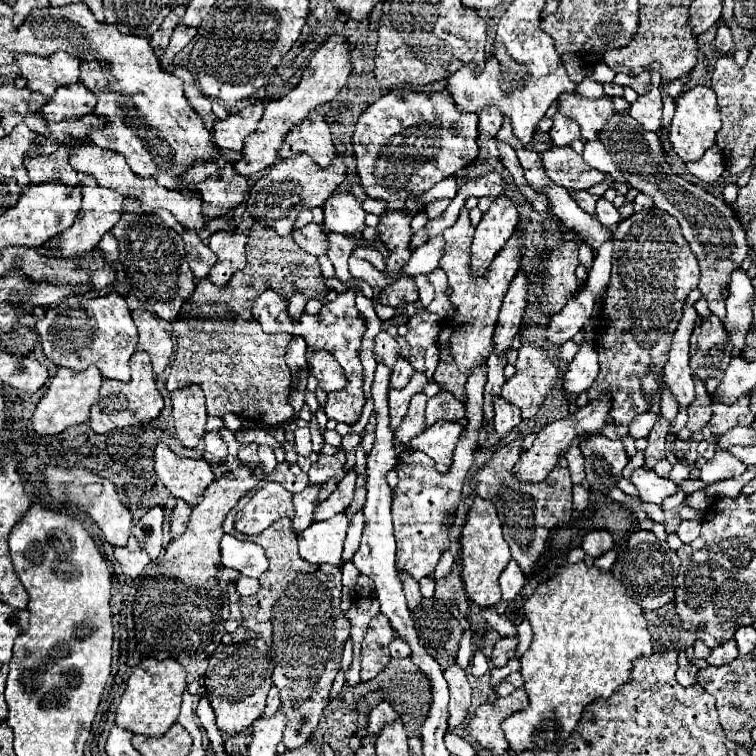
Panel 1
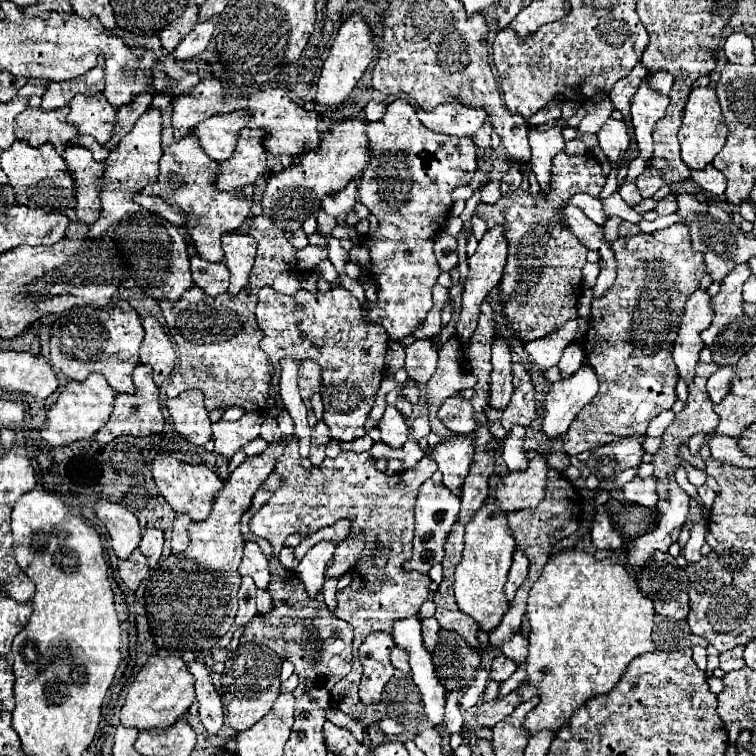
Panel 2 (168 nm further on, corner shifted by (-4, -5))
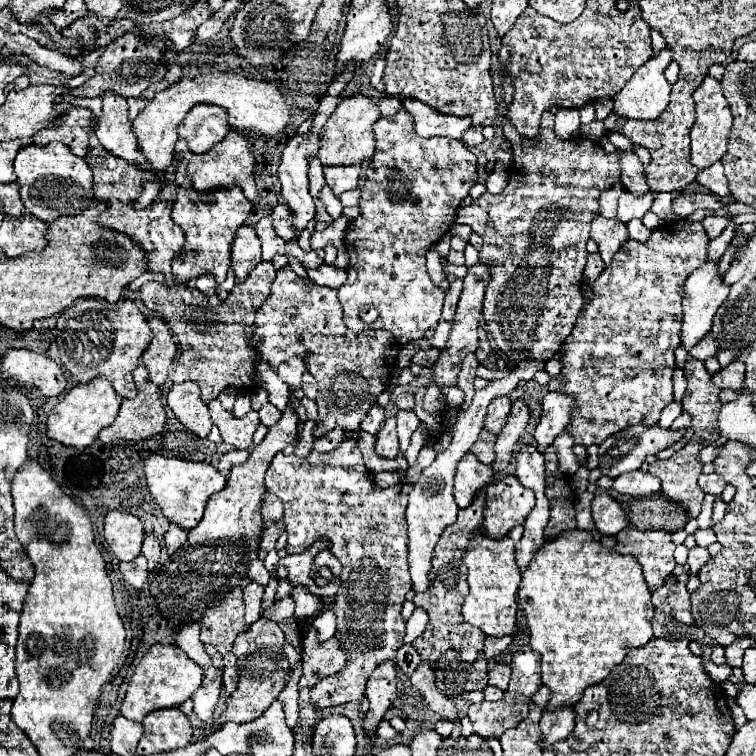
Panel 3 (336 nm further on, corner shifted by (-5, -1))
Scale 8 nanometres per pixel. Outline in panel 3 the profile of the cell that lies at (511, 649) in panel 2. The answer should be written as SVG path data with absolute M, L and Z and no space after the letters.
M530 646L520 648L518 652L512 654L512 680L508 690L504 692L504 698L498 702L480 702L480 704L470 704L468 708L468 718L474 726L474 732L478 736L488 736L488 738L500 738L504 730L516 726L524 716L528 716L528 704L532 700L532 694L540 688L540 654L534 652Z

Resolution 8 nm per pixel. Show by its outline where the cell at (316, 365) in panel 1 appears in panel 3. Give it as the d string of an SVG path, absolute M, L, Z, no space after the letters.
M290 358L288 362L280 364L280 368L278 368L278 376L292 388L302 386L302 374L304 372L306 372L306 364L300 358Z

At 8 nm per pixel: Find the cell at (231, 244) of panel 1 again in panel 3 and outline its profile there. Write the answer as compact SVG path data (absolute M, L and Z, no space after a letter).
M240 226L232 242L232 268L236 272L236 282L244 282L248 272L262 260L260 240L252 226Z

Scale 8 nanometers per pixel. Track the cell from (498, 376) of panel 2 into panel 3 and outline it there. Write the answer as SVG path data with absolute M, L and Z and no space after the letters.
M496 396L490 406L488 406L488 416L484 422L484 428L490 430L492 434L498 434L500 428L506 424L506 416L510 412L512 400L508 396Z

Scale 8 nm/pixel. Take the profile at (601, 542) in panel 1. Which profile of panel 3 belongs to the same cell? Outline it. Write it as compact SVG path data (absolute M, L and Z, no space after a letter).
M606 492L594 496L592 518L594 518L598 532L604 536L616 536L620 530L624 530L628 526L628 520L626 520L620 504Z

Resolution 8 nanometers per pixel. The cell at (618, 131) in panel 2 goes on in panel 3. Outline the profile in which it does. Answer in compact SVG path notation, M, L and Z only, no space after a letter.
M618 150L620 156L620 166L622 166L622 184L626 190L634 192L634 194L642 194L648 192L648 184L644 180L644 166L638 160L638 156L630 150Z

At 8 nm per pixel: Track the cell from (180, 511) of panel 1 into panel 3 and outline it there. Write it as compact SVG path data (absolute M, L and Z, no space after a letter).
M172 524L170 530L166 532L166 548L168 548L168 552L174 552L176 548L180 548L186 542L186 534L188 532L184 528L180 528L178 524Z

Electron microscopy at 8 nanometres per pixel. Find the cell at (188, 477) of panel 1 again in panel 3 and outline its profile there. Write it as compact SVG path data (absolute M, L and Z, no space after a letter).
M150 454L144 462L146 482L148 488L162 508L164 516L170 518L170 522L180 524L182 528L190 530L194 528L204 514L206 502L212 494L224 490L226 478L210 464L206 462L190 462L190 460L178 460L178 458L164 458L160 454Z

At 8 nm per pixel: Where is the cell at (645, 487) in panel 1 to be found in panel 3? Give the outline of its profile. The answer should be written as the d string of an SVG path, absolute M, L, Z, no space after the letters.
M640 470L618 476L614 480L612 486L616 492L620 494L628 494L628 496L652 496L660 492L660 480L656 480L656 476L652 474L644 474Z

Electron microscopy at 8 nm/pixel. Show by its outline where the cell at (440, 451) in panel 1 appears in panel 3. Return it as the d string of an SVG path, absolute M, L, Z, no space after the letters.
M466 452L460 460L454 476L454 498L460 508L472 502L472 496L492 484L494 470L488 464L482 464L472 452Z

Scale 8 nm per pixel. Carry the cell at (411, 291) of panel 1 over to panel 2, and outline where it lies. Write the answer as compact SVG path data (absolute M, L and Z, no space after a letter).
M397 98L387 106L387 114L367 124L367 134L371 140L371 160L363 170L361 184L359 184L359 202L367 206L367 210L377 216L379 228L367 242L367 236L361 238L361 244L369 248L371 256L371 278L377 284L377 300L367 302L363 308L363 320L371 320L371 324L381 324L393 342L411 336L425 320L427 312L433 308L431 288L439 276L439 264L433 254L433 242L439 232L445 230L449 210L453 206L451 192L457 186L471 184L477 162L475 162L475 144L473 138L455 138L443 136L437 132L427 132L427 128L419 122L415 108Z

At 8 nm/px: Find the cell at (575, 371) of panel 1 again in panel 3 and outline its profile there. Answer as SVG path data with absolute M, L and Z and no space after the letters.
M548 392L542 400L542 416L534 430L540 452L544 452L558 434L562 434L572 420L576 410L576 398L562 392Z

